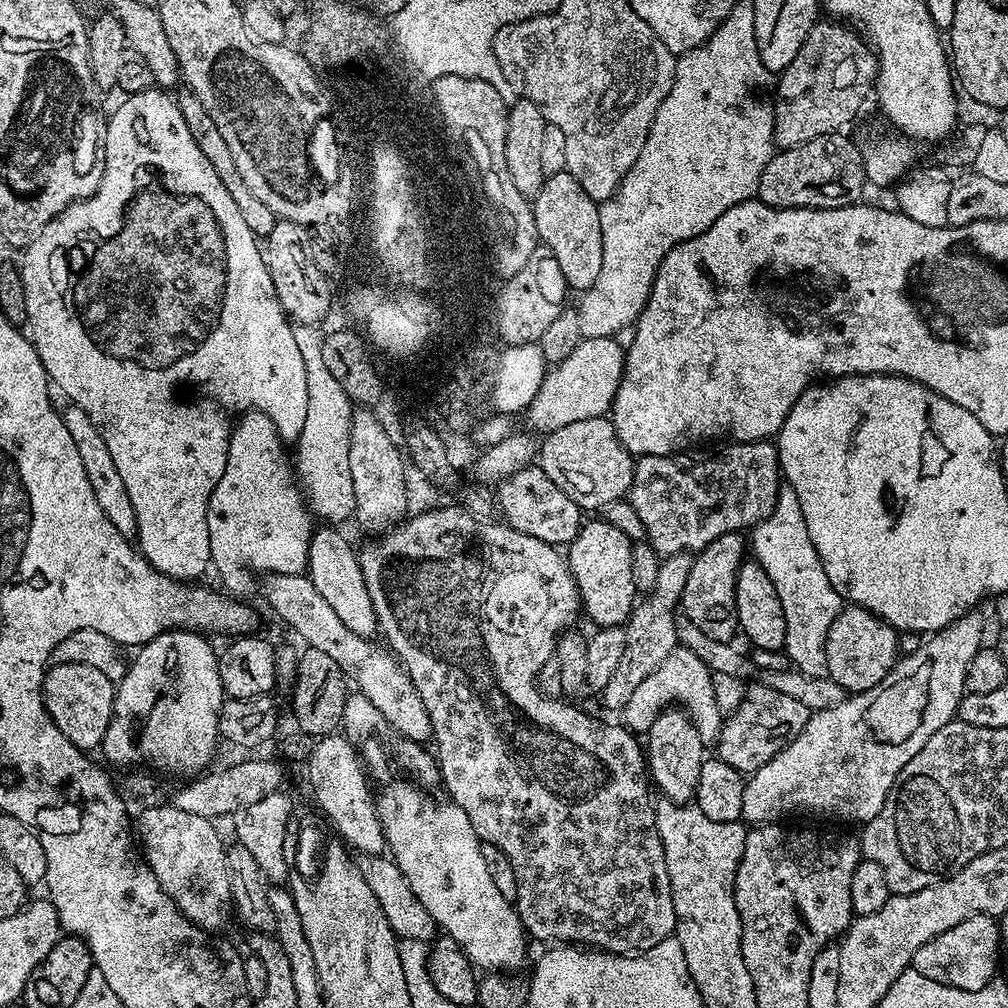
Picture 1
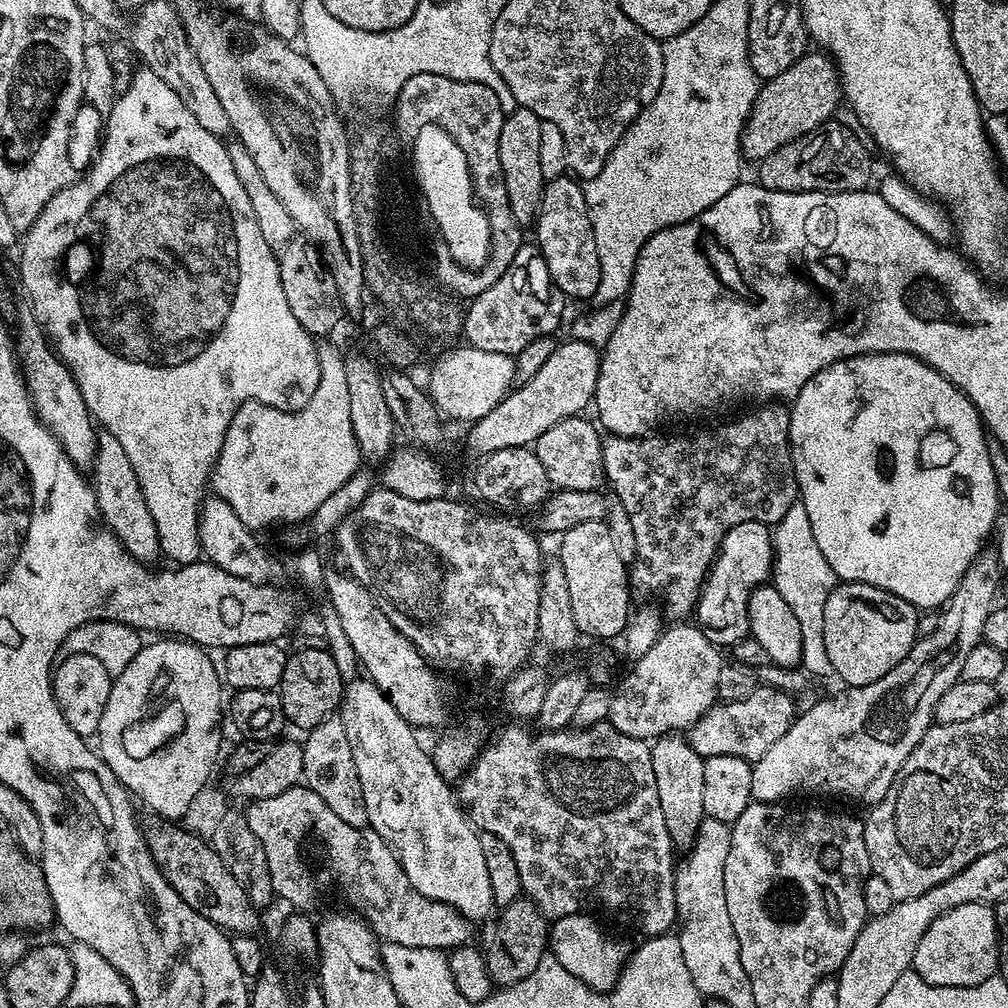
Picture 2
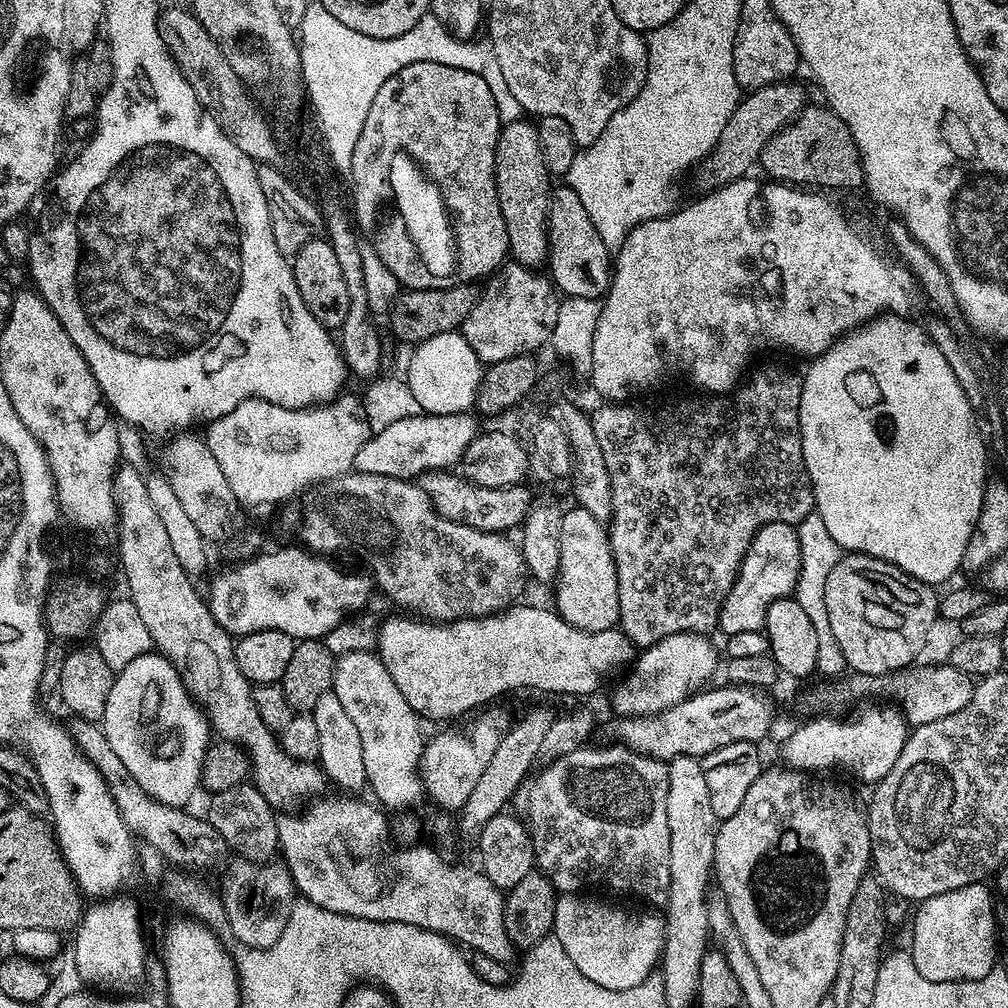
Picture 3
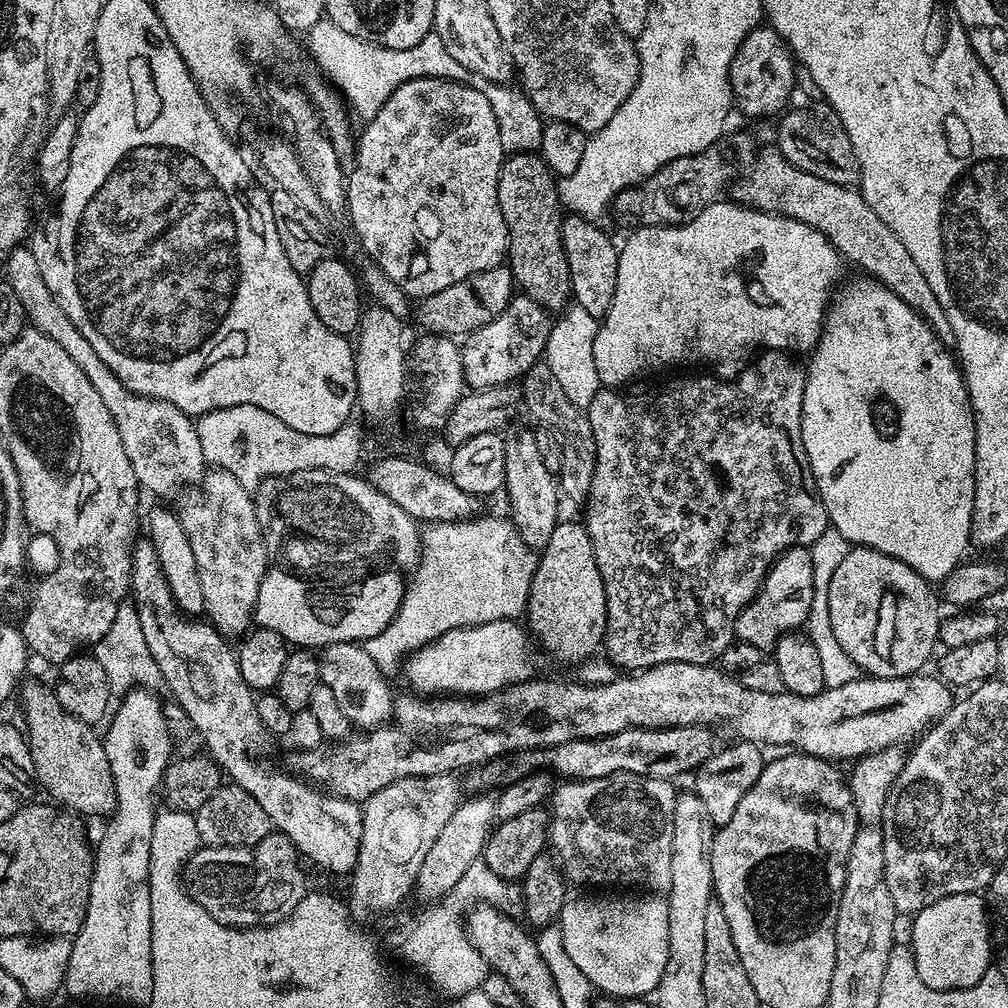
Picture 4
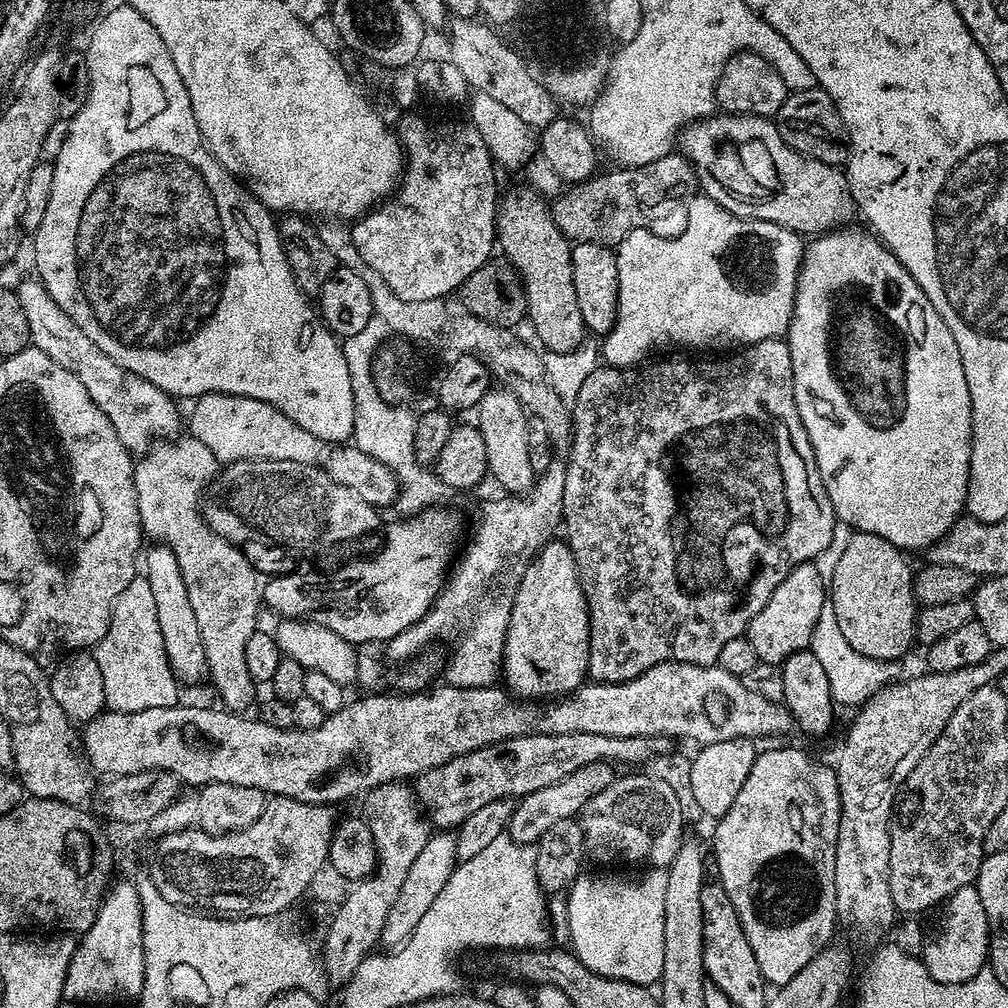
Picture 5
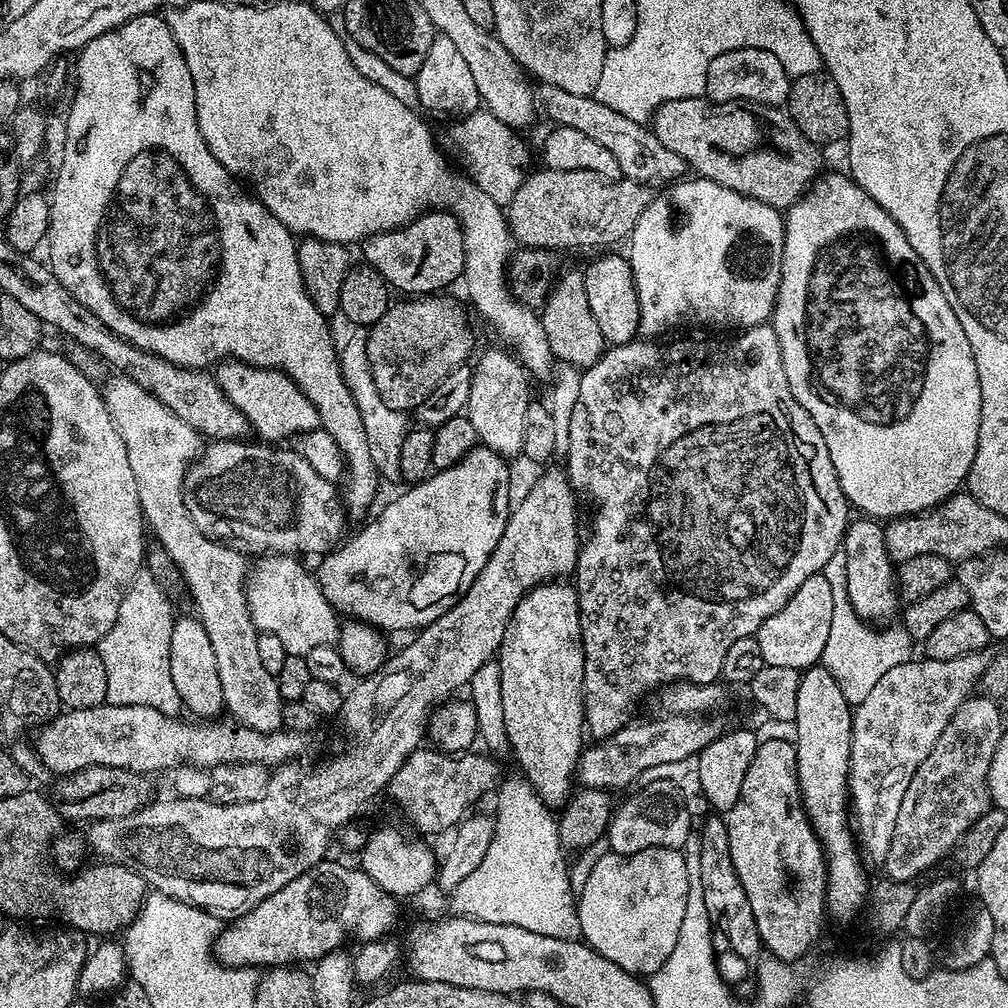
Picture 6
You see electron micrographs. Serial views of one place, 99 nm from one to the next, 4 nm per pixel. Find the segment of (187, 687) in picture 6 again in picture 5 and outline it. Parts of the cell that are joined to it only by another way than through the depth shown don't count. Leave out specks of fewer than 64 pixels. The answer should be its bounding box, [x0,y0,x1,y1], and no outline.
[142,542,208,685]

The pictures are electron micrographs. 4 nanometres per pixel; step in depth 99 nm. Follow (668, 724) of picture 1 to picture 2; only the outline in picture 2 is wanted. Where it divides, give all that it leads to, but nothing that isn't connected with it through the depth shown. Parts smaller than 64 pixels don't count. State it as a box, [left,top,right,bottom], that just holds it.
[651,734,706,850]

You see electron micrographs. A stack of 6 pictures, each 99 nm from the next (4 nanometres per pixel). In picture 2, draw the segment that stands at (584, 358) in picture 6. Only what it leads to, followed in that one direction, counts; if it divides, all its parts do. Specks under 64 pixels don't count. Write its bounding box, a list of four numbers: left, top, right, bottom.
[498,107,545,225]

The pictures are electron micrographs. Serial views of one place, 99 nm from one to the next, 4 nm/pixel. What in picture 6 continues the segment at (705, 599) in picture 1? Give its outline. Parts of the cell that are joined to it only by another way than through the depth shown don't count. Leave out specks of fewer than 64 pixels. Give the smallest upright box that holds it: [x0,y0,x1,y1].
[755,572,838,670]

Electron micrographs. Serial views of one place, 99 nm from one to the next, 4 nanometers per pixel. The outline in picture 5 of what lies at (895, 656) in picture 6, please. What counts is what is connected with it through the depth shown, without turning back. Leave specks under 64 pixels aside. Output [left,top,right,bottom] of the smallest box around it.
[810,606,901,706]

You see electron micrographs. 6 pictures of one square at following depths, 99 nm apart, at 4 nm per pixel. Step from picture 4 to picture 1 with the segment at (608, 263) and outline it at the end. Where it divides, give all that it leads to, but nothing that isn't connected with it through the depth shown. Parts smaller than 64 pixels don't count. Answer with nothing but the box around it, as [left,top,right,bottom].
[531,170,602,294]

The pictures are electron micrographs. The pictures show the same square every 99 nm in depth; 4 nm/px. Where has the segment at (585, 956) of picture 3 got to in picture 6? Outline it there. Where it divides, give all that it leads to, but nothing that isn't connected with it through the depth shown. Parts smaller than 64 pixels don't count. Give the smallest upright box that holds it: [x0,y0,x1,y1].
[576,848,690,977]

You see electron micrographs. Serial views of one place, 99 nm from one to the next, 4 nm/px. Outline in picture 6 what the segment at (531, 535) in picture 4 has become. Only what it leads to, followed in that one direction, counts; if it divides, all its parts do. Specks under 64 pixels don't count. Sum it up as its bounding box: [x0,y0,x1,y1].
[466,348,530,458]

